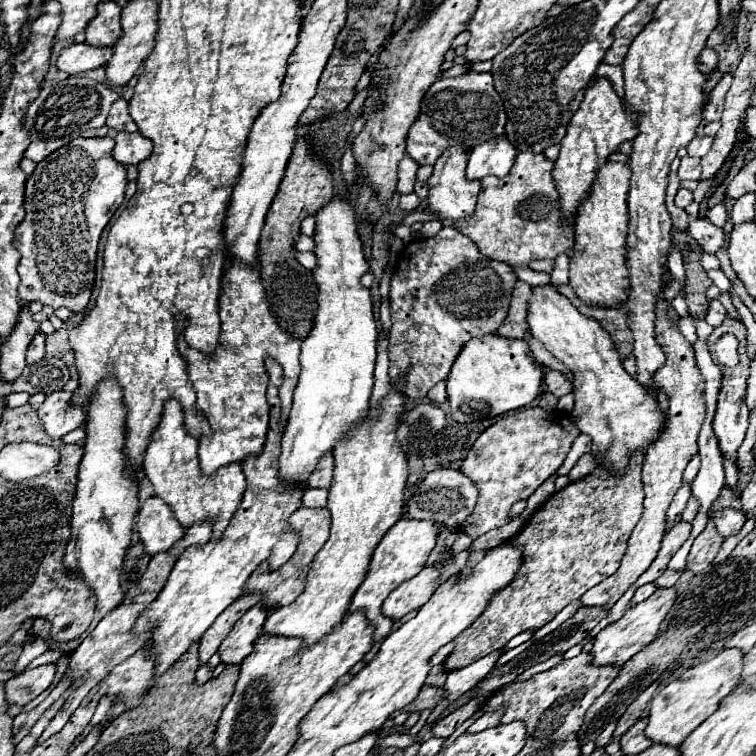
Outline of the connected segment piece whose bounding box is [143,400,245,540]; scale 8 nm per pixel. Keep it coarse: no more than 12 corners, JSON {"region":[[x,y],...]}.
{"region":[[179,402],[165,404],[143,470],[185,530],[225,532],[241,464],[205,480]]}

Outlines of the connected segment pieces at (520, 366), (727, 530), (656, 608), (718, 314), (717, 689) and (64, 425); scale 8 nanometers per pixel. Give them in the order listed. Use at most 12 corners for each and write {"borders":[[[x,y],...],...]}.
{"borders":[[[469,340],[447,378],[455,422],[525,408],[541,366],[525,340]],[[733,508],[713,512],[723,538],[739,534],[745,514]],[[657,588],[593,638],[595,666],[623,666],[657,636],[675,588]],[[709,300],[705,314],[707,324],[719,326],[725,318],[725,308],[719,300]],[[727,648],[651,700],[645,736],[681,742],[737,688]],[[53,392],[37,414],[47,436],[61,438],[81,426],[69,392]]]}

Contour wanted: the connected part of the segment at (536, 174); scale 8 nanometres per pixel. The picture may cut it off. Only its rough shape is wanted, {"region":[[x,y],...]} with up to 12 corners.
{"region":[[521,152],[455,224],[511,266],[573,248],[555,164]]}

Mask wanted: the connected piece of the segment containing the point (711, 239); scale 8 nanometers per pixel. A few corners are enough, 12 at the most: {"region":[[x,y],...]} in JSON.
{"region":[[689,218],[687,230],[709,254],[727,242],[709,218]]}

